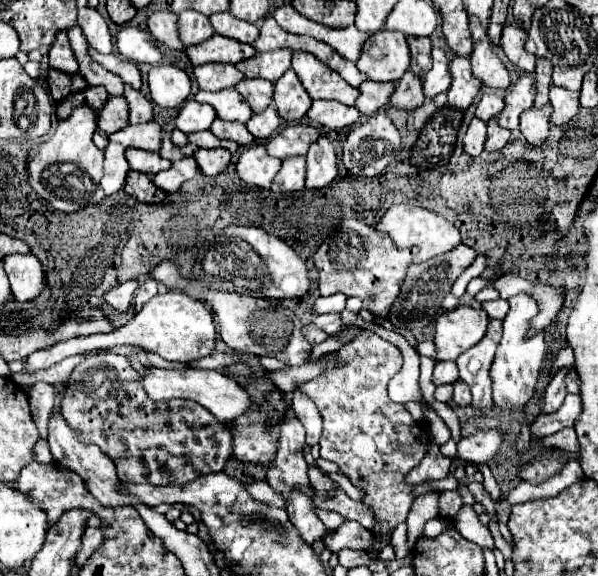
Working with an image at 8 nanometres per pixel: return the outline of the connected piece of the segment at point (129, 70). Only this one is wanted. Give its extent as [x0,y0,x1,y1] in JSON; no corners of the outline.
[88,47,142,89]

